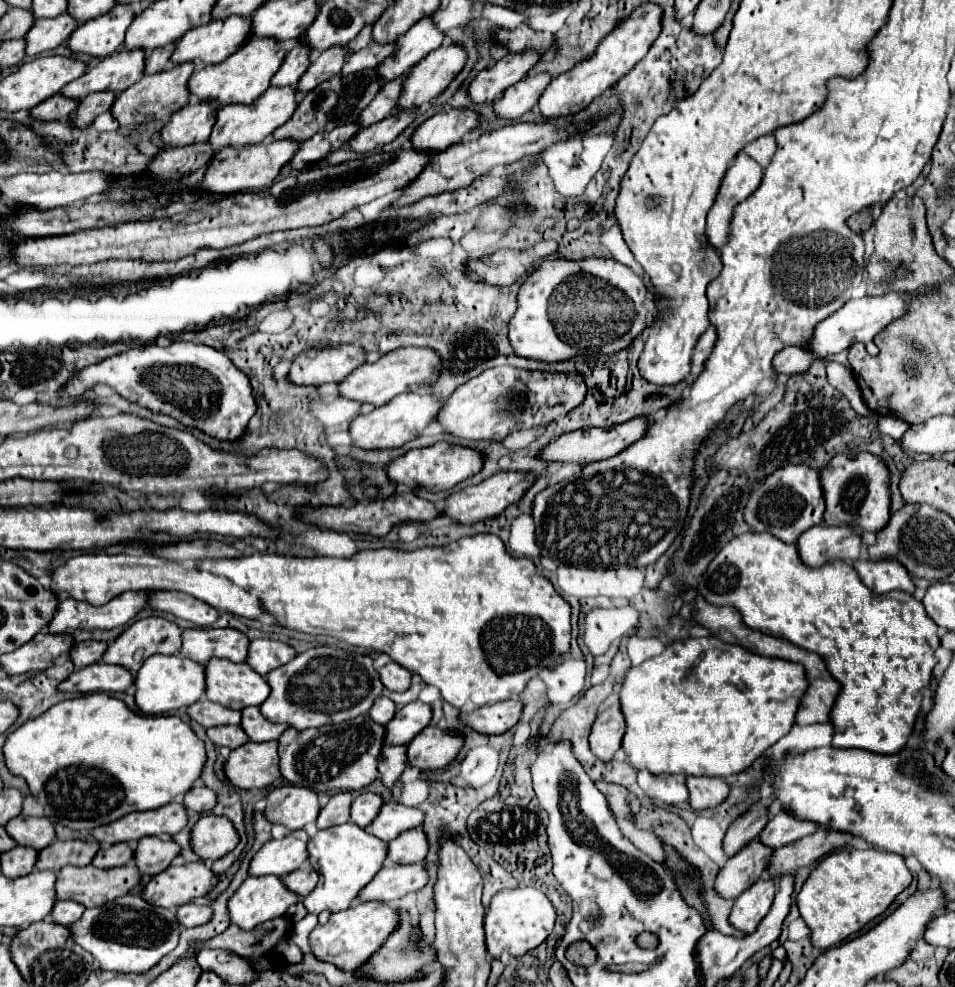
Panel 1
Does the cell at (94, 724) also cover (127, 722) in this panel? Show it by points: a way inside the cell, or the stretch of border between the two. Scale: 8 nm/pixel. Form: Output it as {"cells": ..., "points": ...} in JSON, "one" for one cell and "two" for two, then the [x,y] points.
{"cells":"one","points":[[113,728]]}

